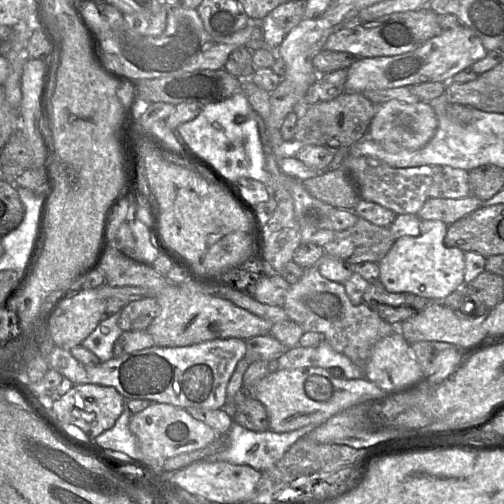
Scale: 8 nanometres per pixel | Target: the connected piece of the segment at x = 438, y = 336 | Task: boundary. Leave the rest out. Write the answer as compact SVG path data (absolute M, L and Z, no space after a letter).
M471 298L470 301L474 304L472 314L433 304L398 325L398 331L409 345L419 341L438 341L450 343L466 352L484 340L483 336L486 334L484 320L489 311L479 301L474 301Z

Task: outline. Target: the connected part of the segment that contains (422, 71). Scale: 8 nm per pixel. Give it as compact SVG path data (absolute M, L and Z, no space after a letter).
M460 21L459 26L442 31L412 51L395 56L357 59L347 69L345 92L398 88L425 82L449 83L455 74L471 67L487 52L474 31Z

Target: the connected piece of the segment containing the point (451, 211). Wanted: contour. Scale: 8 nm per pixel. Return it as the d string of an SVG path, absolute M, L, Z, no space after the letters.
M473 195L460 199L433 198L423 204L417 215L421 220L439 220L450 225L481 205L482 201Z

